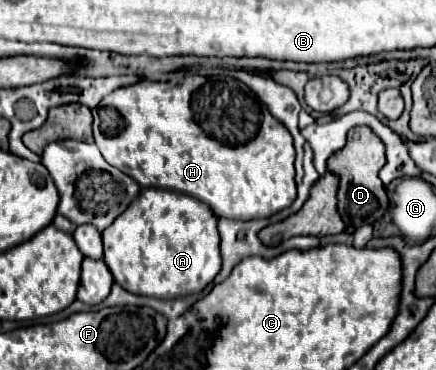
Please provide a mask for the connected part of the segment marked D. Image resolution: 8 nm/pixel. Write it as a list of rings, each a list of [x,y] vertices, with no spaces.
[[[366,126],[350,130],[346,146],[328,158],[328,166],[326,166],[328,172],[332,172],[340,178],[338,212],[346,226],[360,228],[364,224],[374,224],[388,210],[388,196],[386,196],[386,190],[384,190],[380,178],[378,178],[378,172],[384,166],[384,162],[386,162],[384,144]]]

